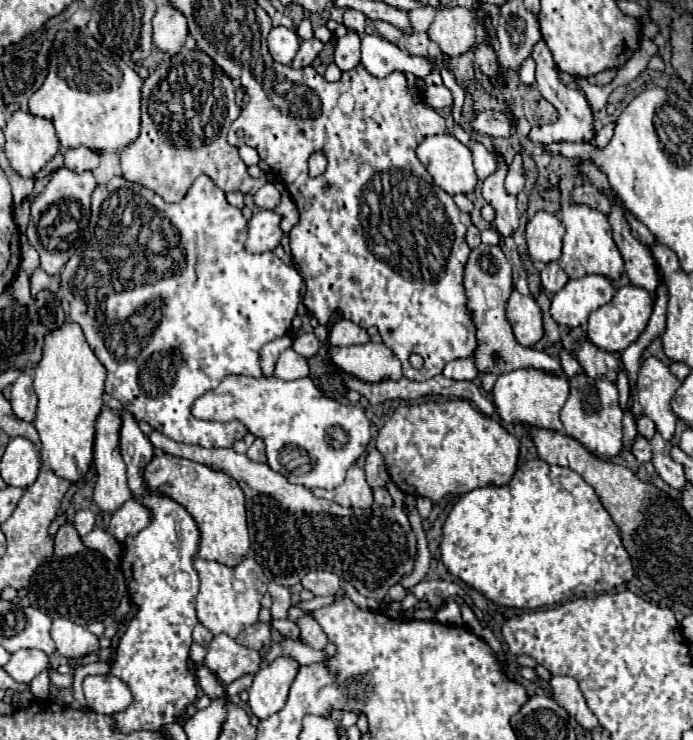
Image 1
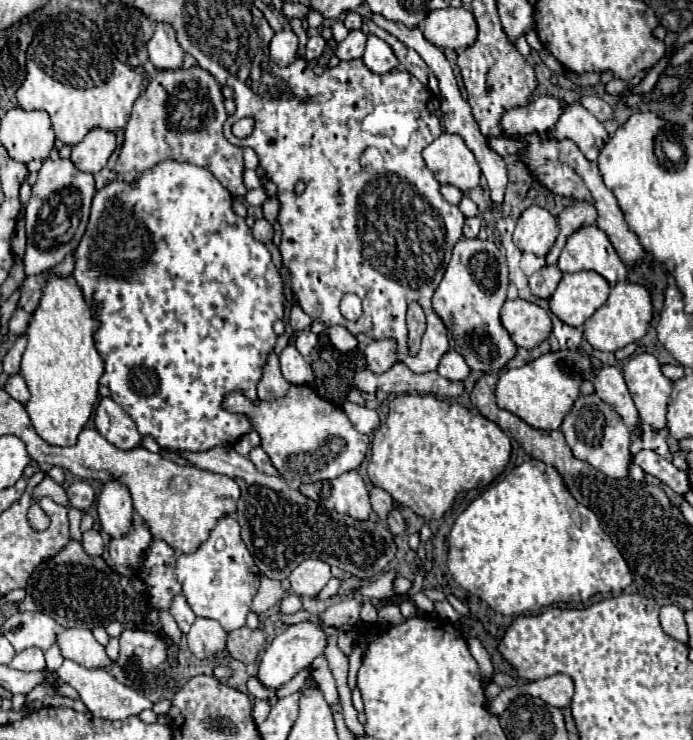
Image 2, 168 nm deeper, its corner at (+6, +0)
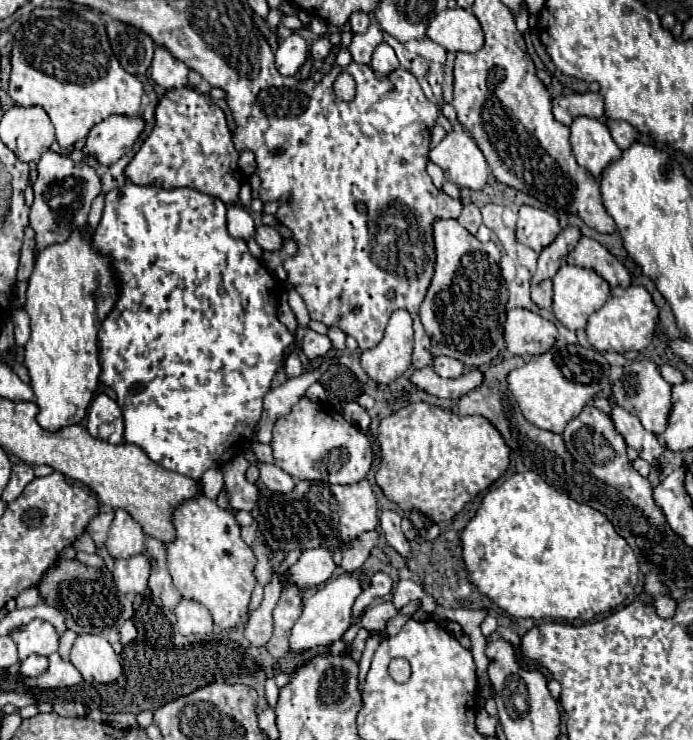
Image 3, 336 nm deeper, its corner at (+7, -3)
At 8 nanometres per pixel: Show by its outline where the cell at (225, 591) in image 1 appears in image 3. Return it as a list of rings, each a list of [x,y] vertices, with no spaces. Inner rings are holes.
[[[199,496],[197,500],[185,502],[183,506],[175,510],[173,524],[177,528],[177,540],[167,544],[167,566],[169,566],[169,574],[173,578],[175,588],[181,592],[183,598],[195,600],[201,606],[205,606],[211,612],[219,628],[229,630],[229,628],[239,626],[247,618],[247,606],[251,600],[251,592],[257,584],[255,574],[253,574],[257,558],[255,558],[253,548],[243,542],[241,526],[237,524],[235,514],[231,510],[219,508],[215,500]]]

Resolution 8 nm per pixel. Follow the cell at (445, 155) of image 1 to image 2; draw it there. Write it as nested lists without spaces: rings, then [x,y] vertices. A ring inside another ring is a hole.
[[[442,133],[422,151],[422,155],[428,169],[440,183],[454,185],[462,193],[480,183],[480,167],[460,135]]]

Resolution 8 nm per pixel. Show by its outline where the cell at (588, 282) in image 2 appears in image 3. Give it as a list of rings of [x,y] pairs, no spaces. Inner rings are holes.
[[[563,264],[553,278],[553,314],[569,330],[585,328],[587,318],[597,312],[609,296],[609,284],[593,270]]]

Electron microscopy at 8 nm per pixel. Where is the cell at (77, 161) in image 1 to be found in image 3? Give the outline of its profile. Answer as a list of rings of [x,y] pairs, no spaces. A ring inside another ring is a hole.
[[[109,116],[109,118],[101,120],[99,124],[95,124],[95,126],[91,128],[83,152],[85,152],[87,156],[93,156],[101,166],[111,166],[111,164],[115,164],[123,154],[127,154],[127,152],[133,148],[133,144],[135,144],[137,136],[141,134],[143,126],[145,126],[145,124],[143,124],[141,118]]]

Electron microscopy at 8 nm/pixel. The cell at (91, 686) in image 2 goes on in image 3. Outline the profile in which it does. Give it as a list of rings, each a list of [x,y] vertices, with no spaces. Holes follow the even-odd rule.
[[[67,630],[63,636],[61,636],[61,642],[59,642],[59,654],[65,662],[69,662],[69,652],[71,652],[71,646],[73,646],[73,640],[75,640],[75,632]]]

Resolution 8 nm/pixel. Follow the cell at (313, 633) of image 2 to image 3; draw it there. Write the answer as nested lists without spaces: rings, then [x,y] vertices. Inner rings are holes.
[[[341,574],[335,580],[319,586],[313,596],[307,598],[301,618],[295,622],[289,634],[289,648],[291,652],[309,652],[321,646],[331,646],[333,642],[341,640],[341,636],[351,626],[351,606],[355,598],[361,594],[361,584],[351,574]]]

